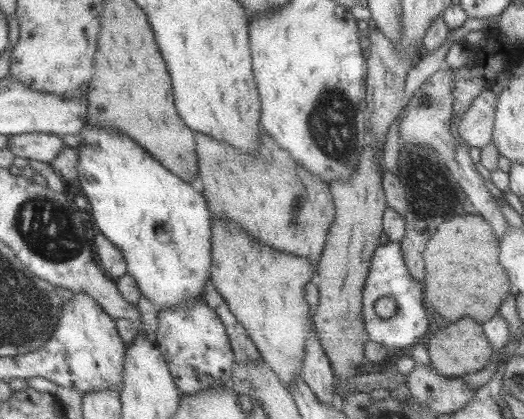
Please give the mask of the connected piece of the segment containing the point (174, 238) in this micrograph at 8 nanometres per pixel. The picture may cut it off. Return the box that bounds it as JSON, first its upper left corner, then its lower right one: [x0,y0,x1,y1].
[77,124,211,312]

